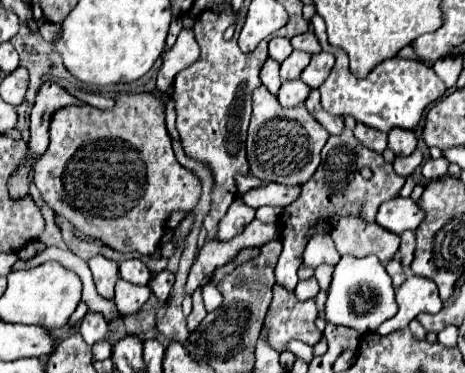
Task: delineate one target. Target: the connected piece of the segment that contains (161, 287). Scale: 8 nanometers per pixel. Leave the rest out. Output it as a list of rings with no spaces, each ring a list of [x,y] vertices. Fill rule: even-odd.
[[[162,271],[158,275],[154,275],[148,283],[148,287],[152,289],[152,293],[160,299],[160,301],[166,301],[168,295],[170,295],[170,289],[174,285],[174,273],[170,271]]]

